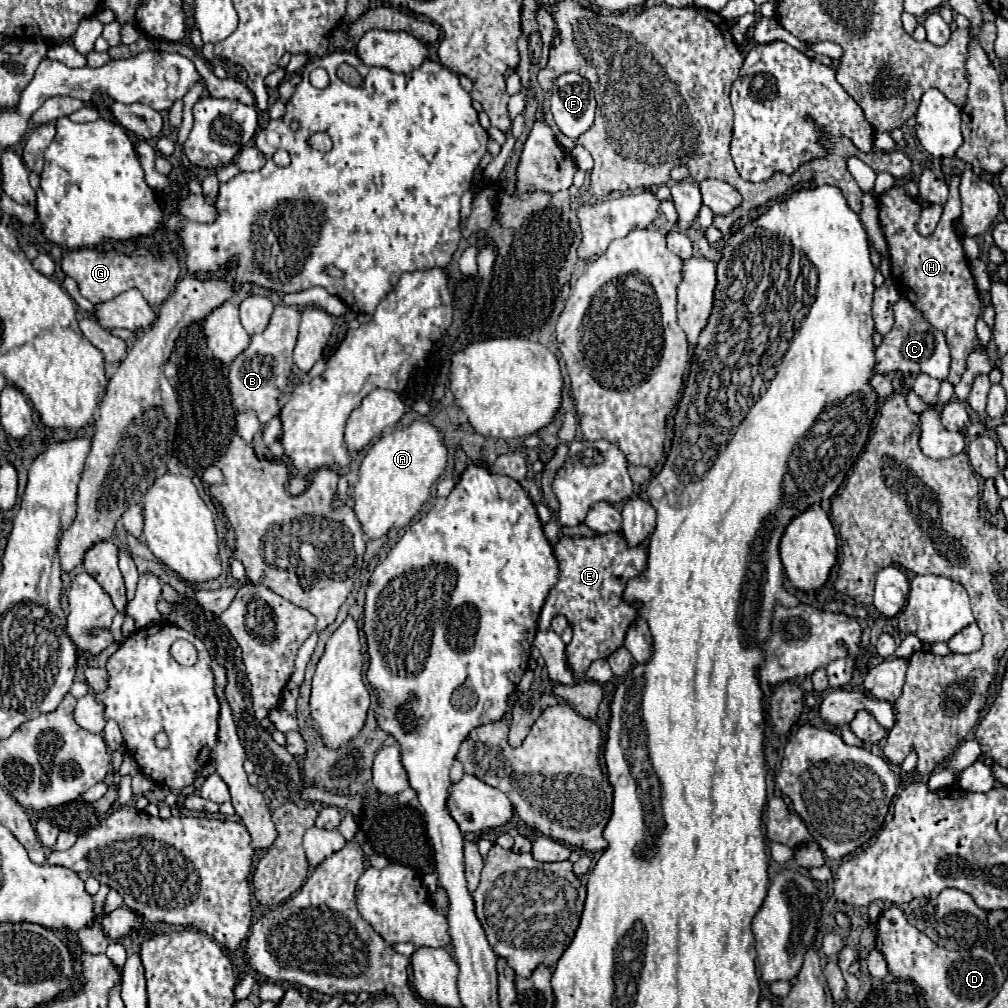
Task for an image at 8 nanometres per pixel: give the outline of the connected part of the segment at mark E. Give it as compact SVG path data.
M608 532L596 534L592 538L562 536L554 544L554 556L560 562L560 578L541 610L537 630L549 630L552 619L558 614L568 618L574 636L566 646L566 658L570 670L582 676L594 660L608 658L624 644L626 630L636 618L636 606L626 604L620 596L626 588L626 582L644 572L646 548L644 544L628 546L620 532Z

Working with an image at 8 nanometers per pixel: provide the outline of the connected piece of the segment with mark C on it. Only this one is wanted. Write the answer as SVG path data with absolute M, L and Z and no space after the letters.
M900 298L894 304L894 318L894 328L882 338L882 344L876 350L878 374L904 370L910 374L928 374L932 378L944 380L950 366L950 350L944 342L944 334L938 332L930 322L926 322L924 316L906 298Z

